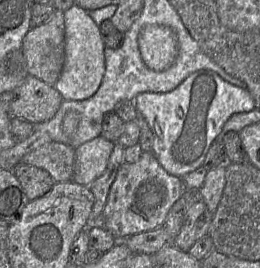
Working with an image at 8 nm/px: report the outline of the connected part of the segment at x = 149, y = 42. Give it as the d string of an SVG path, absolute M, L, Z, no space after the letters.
M145 26L139 33L138 45L144 63L156 72L171 67L178 55L176 34L167 26Z

